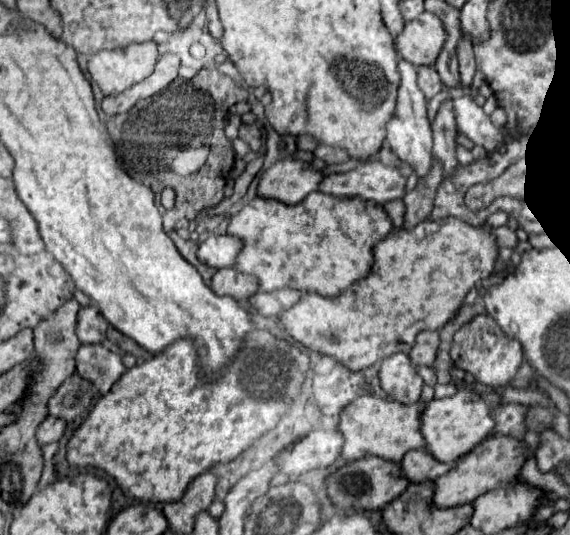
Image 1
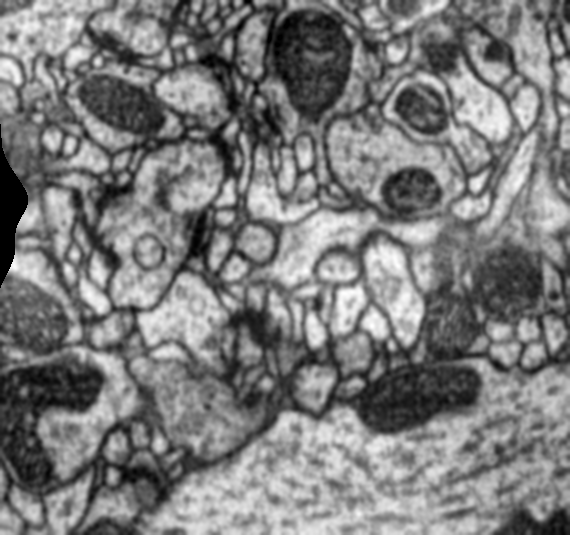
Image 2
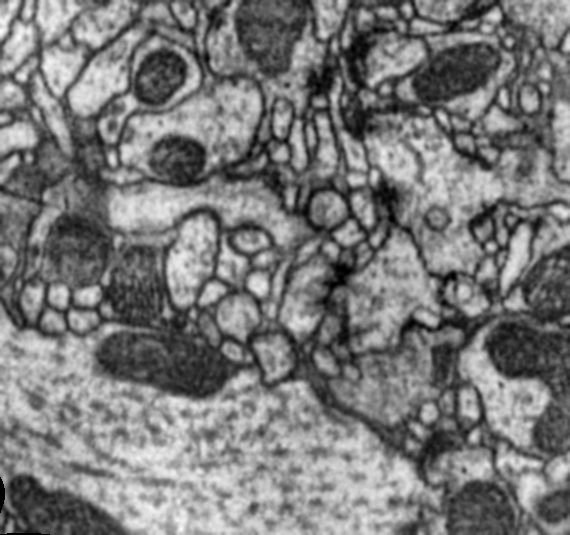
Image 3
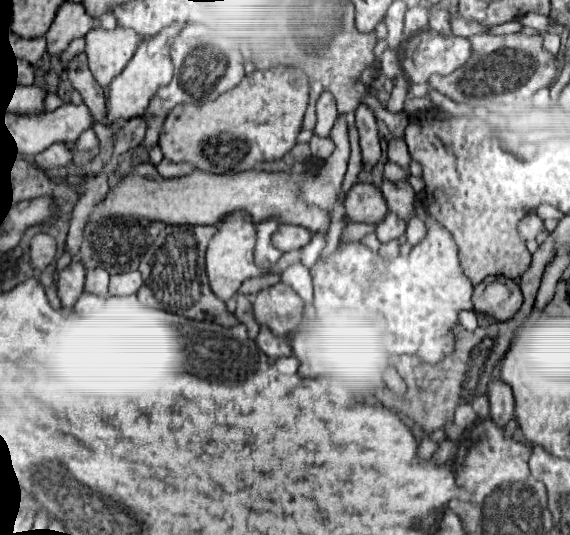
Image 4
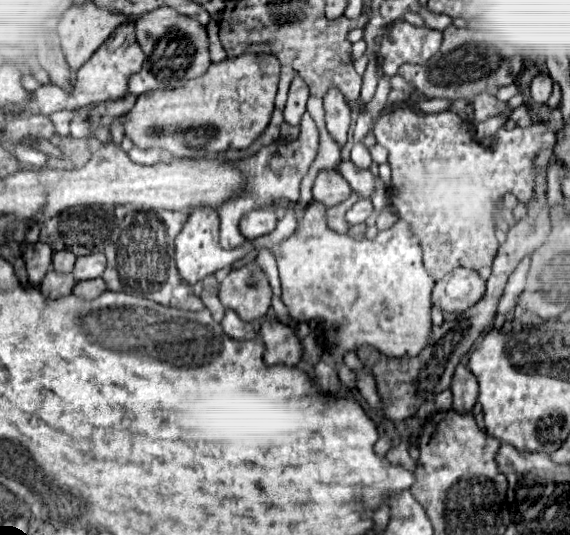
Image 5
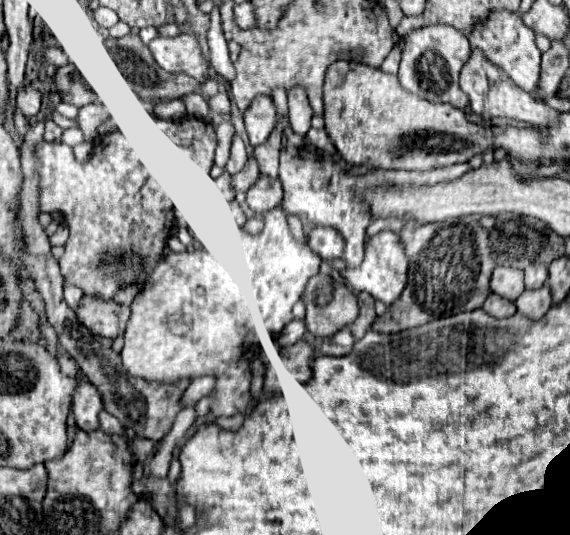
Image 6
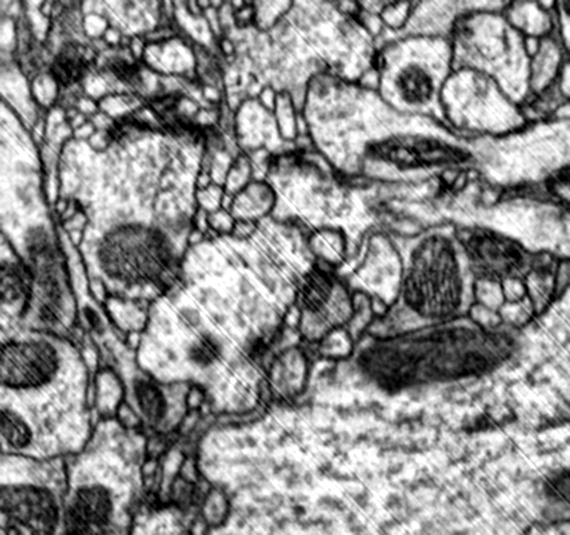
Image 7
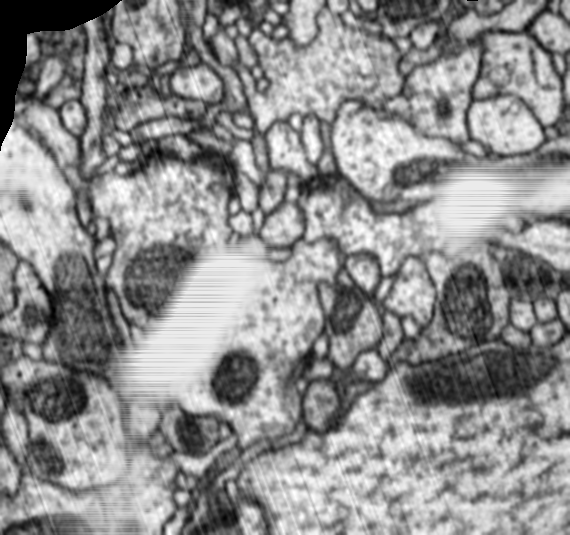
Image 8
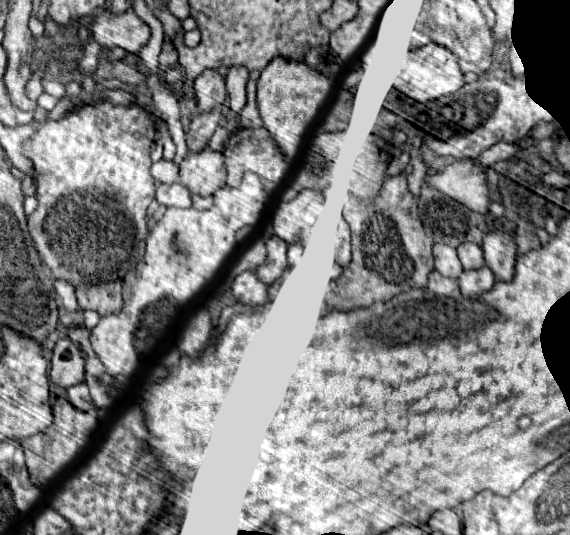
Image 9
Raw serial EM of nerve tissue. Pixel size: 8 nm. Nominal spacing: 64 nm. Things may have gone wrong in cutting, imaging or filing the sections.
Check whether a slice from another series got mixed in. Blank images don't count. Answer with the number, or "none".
1

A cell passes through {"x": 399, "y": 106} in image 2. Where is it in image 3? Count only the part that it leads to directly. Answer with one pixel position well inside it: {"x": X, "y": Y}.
{"x": 162, "y": 73}

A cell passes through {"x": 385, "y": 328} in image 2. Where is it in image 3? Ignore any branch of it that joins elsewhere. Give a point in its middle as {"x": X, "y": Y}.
{"x": 212, "y": 291}

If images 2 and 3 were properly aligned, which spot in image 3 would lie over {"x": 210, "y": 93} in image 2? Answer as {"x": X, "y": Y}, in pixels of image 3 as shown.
{"x": 374, "y": 59}

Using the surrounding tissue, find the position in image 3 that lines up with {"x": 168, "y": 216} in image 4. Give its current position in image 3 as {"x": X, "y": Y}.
{"x": 127, "y": 226}

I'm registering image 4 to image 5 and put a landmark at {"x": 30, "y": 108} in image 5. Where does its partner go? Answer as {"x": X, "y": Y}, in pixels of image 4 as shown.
{"x": 60, "y": 127}

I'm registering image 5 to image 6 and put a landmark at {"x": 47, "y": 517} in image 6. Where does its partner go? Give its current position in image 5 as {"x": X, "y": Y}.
{"x": 499, "y": 500}

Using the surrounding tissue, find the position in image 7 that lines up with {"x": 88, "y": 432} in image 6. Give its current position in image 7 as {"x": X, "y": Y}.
{"x": 106, "y": 422}

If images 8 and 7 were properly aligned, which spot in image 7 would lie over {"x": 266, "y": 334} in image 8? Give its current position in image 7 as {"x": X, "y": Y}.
{"x": 234, "y": 308}

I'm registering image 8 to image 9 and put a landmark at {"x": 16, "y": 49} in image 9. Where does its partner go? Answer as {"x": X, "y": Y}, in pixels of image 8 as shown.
{"x": 96, "y": 105}

